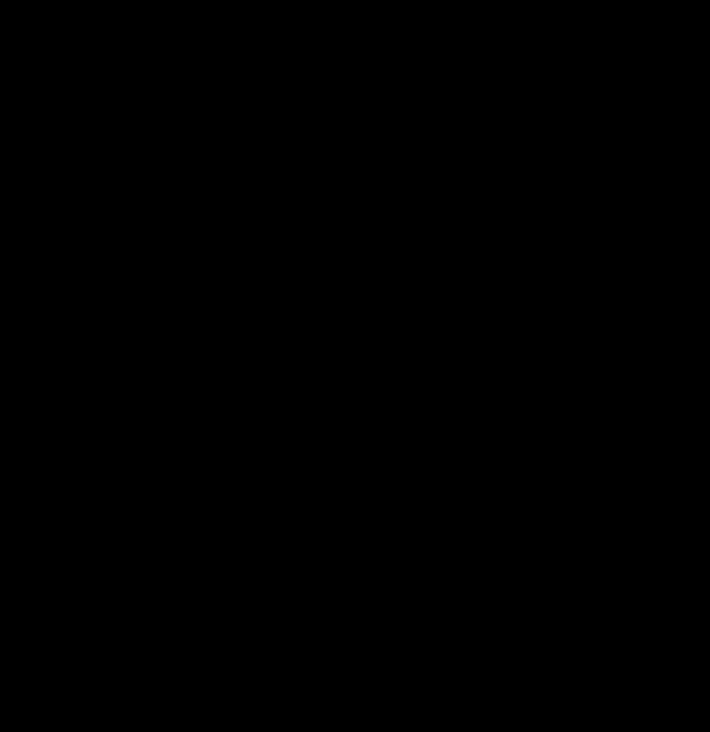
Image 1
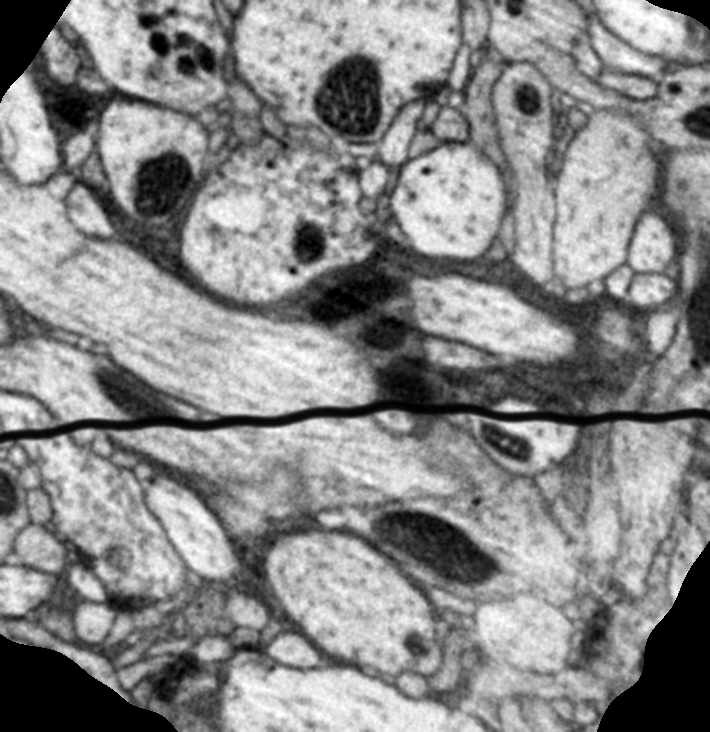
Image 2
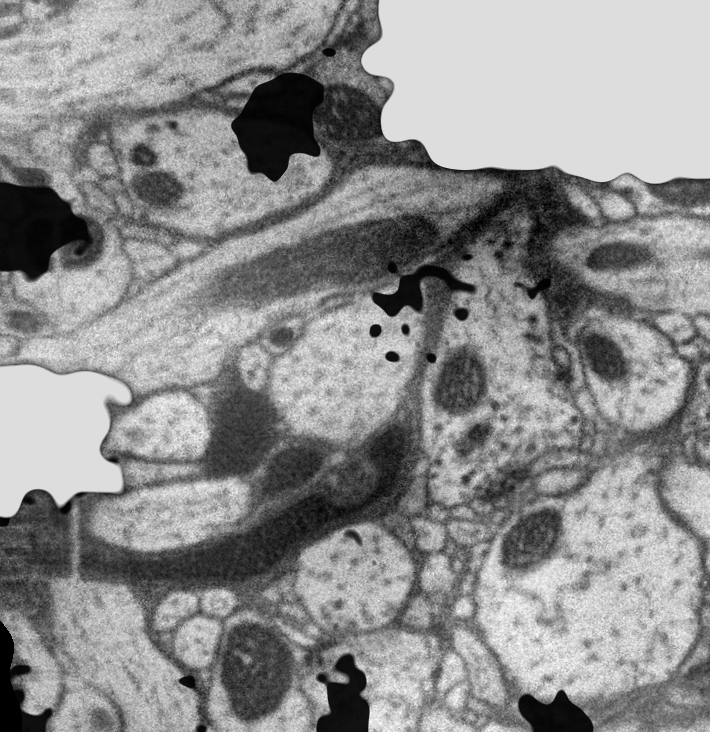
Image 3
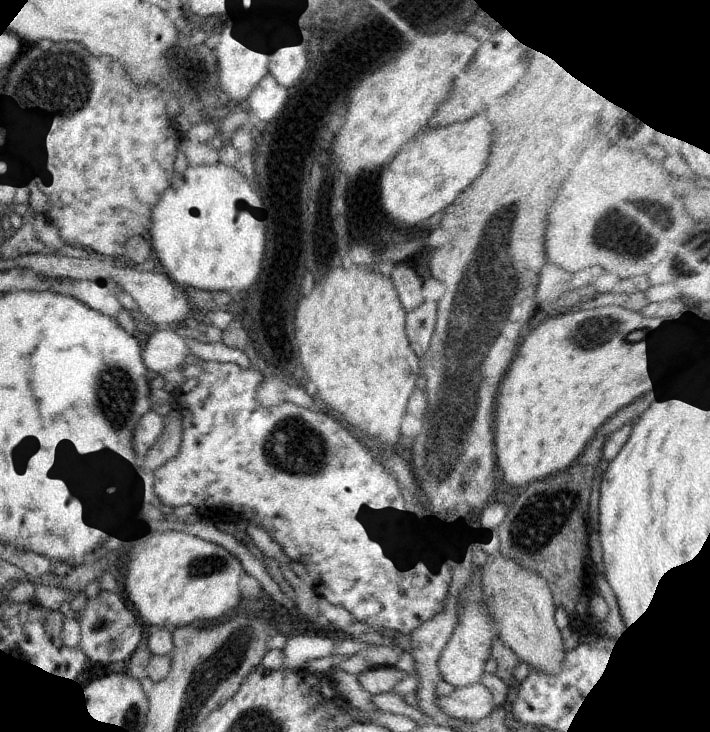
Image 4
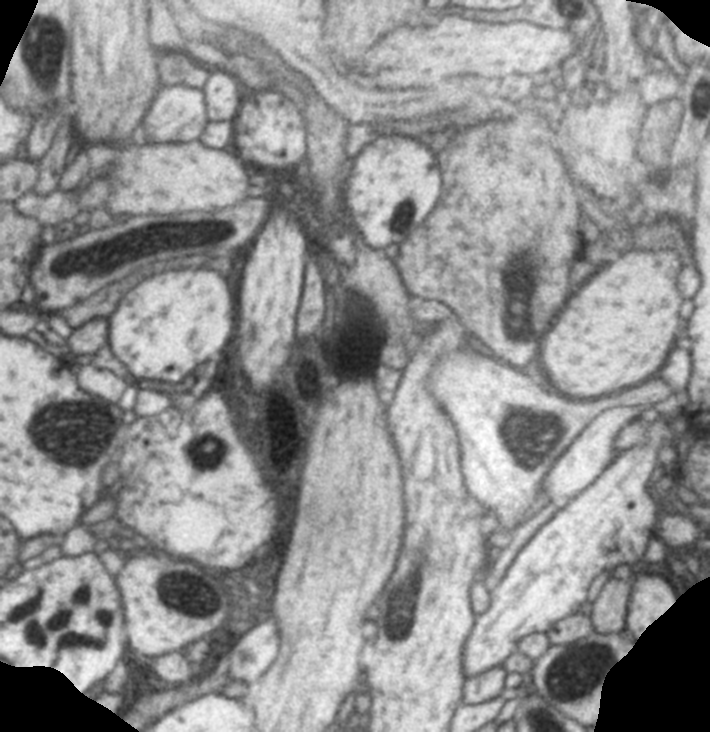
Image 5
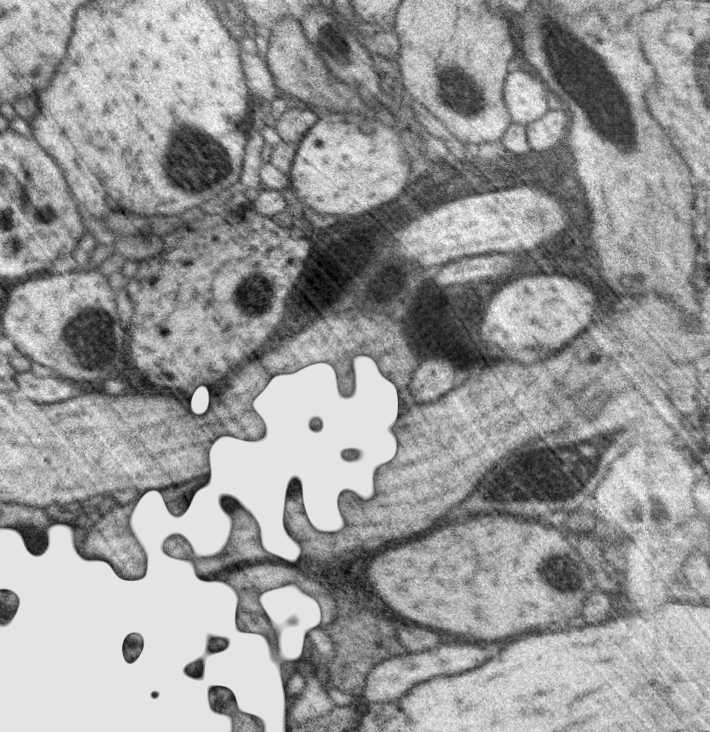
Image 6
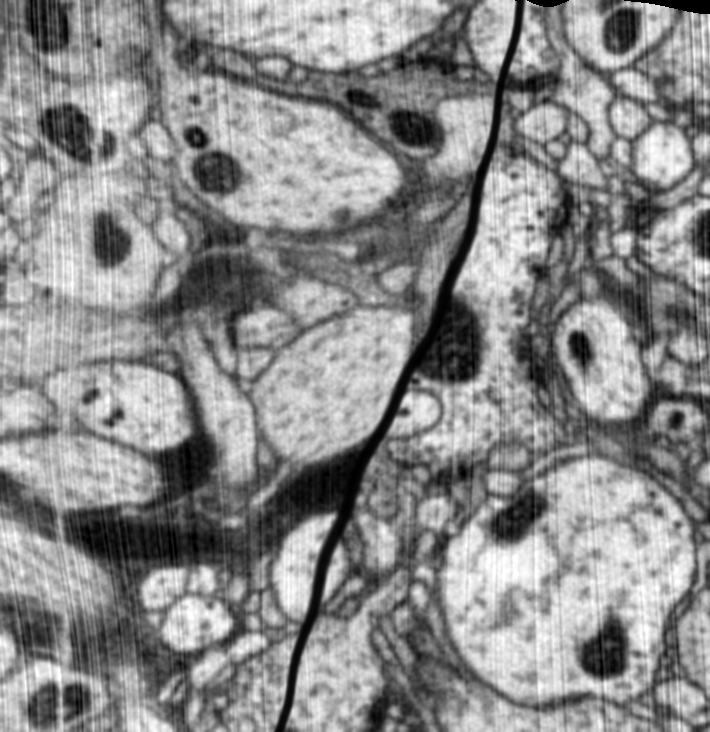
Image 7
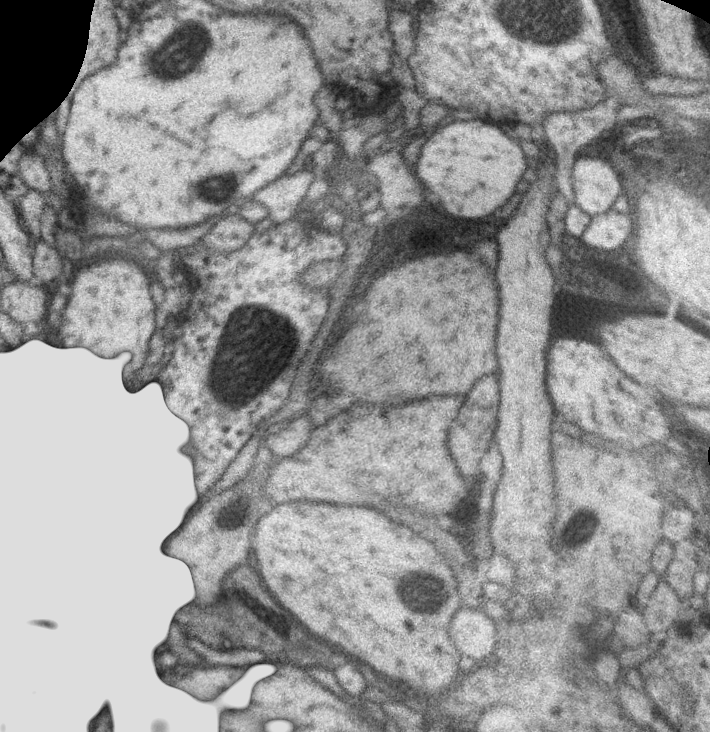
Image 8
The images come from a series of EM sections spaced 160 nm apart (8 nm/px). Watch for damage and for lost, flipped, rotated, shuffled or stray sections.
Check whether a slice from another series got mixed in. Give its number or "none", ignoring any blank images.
none

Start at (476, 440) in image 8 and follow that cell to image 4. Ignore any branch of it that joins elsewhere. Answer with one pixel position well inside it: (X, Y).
(419, 325)

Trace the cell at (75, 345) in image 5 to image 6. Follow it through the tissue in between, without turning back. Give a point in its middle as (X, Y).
(291, 128)

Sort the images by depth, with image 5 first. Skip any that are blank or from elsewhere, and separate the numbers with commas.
5, 2, 6, 3, 4, 7, 8

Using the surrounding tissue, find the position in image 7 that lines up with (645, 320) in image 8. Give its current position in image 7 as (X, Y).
(83, 506)

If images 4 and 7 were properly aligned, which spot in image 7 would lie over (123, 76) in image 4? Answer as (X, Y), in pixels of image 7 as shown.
(252, 720)

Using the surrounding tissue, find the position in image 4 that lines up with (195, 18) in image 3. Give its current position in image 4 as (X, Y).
(694, 446)

